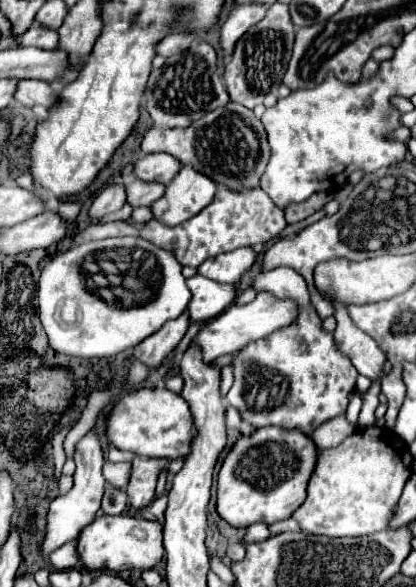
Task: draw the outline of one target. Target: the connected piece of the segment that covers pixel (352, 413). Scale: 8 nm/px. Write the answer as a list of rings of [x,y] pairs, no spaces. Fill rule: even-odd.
[[[353,391],[349,395],[349,405],[346,410],[346,417],[350,423],[353,423],[357,429],[360,429],[358,424],[358,416],[362,406],[362,399],[358,391]]]

